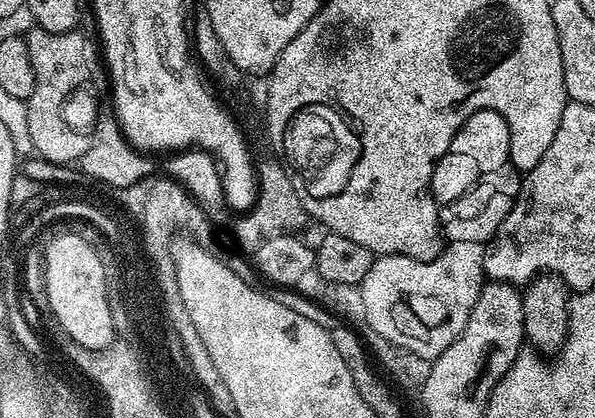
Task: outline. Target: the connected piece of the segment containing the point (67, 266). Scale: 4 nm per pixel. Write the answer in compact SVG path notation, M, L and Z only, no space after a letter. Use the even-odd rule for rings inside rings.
M58 233L46 247L46 289L54 322L75 343L87 349L105 349L113 341L114 329L100 255L79 235Z

